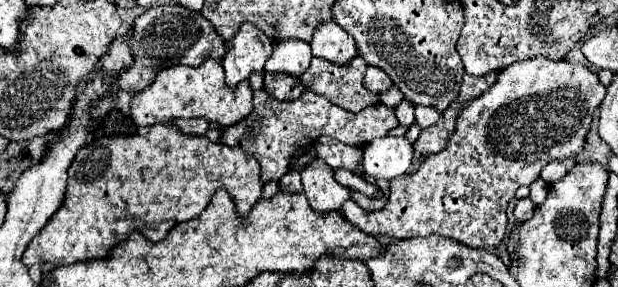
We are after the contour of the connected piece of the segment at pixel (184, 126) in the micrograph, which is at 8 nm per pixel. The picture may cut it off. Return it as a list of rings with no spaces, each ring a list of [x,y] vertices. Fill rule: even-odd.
[[[175,119],[175,125],[187,135],[207,135],[209,131],[209,121],[207,119]]]

